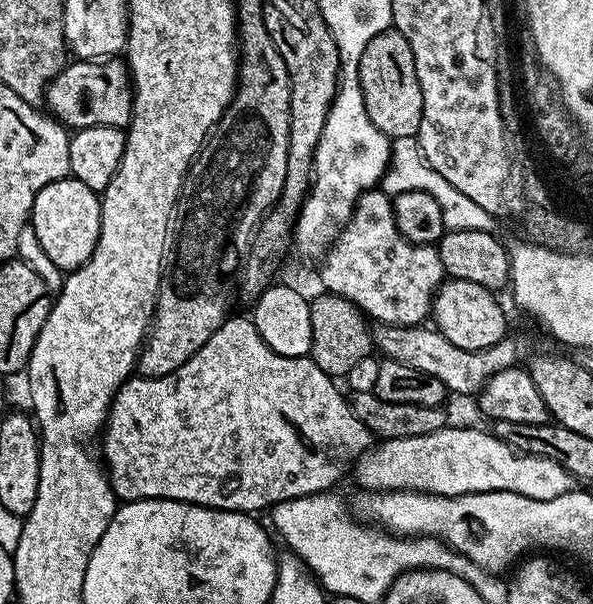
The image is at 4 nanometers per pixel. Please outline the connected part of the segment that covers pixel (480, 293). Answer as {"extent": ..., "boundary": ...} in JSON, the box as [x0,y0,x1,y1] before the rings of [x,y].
{"extent":[431,278,506,349],"boundary":[[[446,278],[437,289],[433,297],[433,310],[431,312],[432,322],[437,330],[451,341],[451,345],[459,345],[459,349],[487,349],[495,345],[500,339],[506,338],[505,315],[497,304],[498,296],[489,291],[483,285],[475,285],[475,281],[459,281],[458,279]]]}

